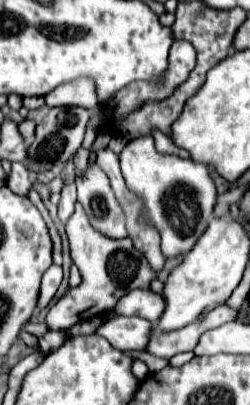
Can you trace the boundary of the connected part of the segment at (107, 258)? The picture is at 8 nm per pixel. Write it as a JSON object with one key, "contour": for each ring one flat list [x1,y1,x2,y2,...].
{"contour":[[79,203,75,205,75,213,67,221,67,237,71,245,71,259,79,267,81,283,77,287,71,287,51,309,47,315,47,329,49,331,69,331,77,321,109,313,115,309,117,301,133,291,133,289,149,289,151,281,155,279,155,273,149,269,149,263,145,257,133,247,131,239,105,239,101,233,97,233,89,221,85,210]]}

